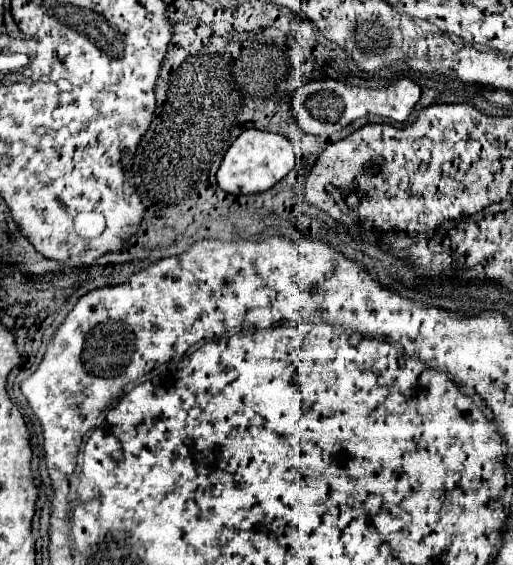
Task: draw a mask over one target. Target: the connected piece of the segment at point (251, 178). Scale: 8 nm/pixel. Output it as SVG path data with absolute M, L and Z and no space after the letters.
M244 130L236 142L230 146L220 170L216 174L218 186L230 194L258 194L270 190L288 172L294 170L294 146L282 134L272 134L264 130Z

